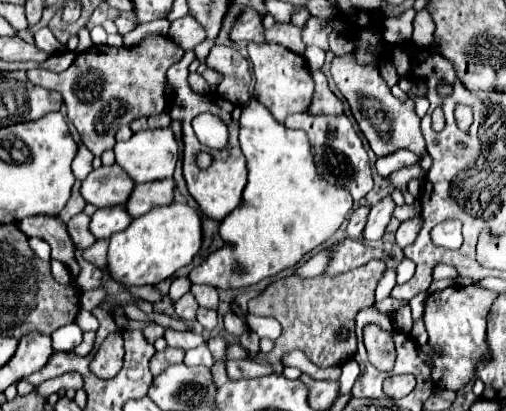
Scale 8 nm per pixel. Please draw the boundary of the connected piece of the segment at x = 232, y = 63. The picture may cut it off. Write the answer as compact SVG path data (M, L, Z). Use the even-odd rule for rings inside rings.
M215 44L205 58L205 64L217 72L223 74L223 82L219 84L217 92L227 98L229 102L237 102L245 106L249 102L249 84L251 84L251 72L249 62L243 58L243 54L231 46L219 46Z

